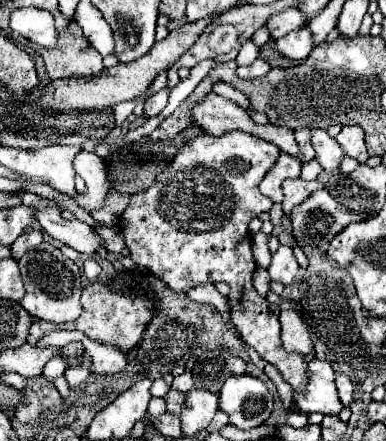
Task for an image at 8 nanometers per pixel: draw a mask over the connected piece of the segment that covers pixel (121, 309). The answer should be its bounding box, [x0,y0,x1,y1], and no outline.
[29,280,155,352]

